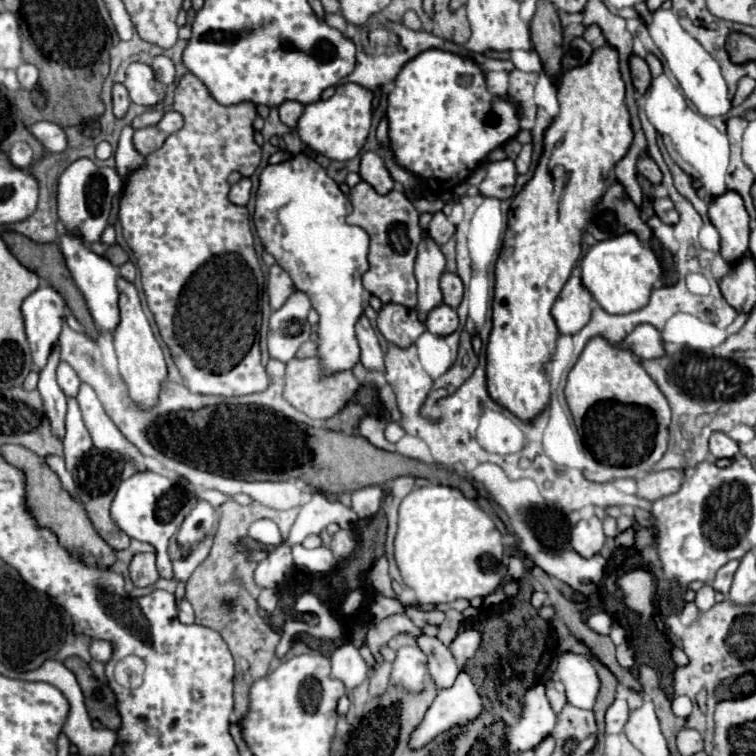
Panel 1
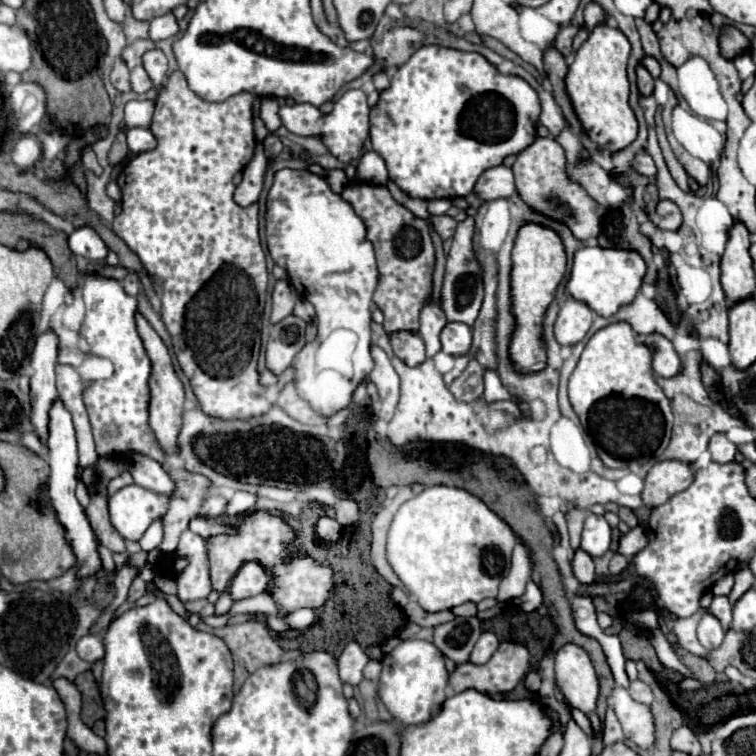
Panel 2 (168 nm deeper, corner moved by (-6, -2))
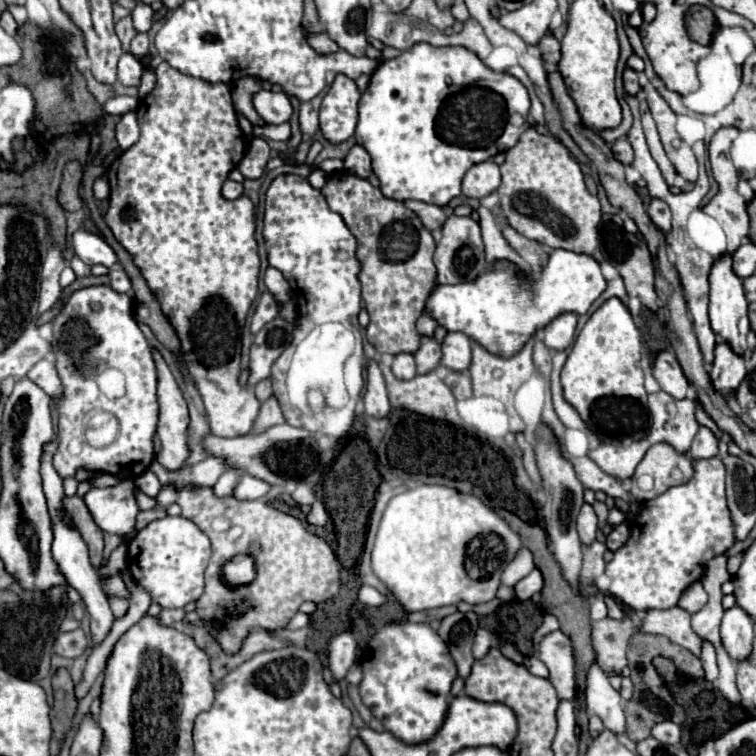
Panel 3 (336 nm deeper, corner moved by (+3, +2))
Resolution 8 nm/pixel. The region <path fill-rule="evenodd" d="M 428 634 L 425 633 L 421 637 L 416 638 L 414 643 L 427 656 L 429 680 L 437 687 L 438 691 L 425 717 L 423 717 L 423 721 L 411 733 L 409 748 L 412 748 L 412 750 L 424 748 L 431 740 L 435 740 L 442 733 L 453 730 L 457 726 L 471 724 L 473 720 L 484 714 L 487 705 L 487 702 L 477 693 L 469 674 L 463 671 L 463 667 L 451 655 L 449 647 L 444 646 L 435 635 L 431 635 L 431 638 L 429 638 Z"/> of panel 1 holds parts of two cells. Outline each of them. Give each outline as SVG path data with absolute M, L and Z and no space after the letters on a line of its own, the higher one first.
M425 633L414 640L415 645L423 650L428 659L428 671L430 681L438 690L453 686L457 675L463 670L463 667L455 661L451 655L449 647L444 644L435 635L428 636Z
M462 670L460 674L457 675L453 686L437 691L431 706L429 706L425 717L423 717L423 721L421 721L421 724L416 726L411 733L409 748L412 748L412 750L424 748L431 740L435 740L435 738L442 733L453 730L453 728L457 728L457 726L460 727L471 724L473 720L479 718L481 714L484 714L486 705L487 702L477 693L469 674Z

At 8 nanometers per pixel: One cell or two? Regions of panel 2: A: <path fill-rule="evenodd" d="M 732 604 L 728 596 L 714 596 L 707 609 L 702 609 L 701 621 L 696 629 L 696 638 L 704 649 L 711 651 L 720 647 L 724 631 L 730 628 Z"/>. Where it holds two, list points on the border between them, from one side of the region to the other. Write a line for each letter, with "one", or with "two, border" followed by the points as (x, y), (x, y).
A: two, border (705, 609), (713, 614), (724, 630)

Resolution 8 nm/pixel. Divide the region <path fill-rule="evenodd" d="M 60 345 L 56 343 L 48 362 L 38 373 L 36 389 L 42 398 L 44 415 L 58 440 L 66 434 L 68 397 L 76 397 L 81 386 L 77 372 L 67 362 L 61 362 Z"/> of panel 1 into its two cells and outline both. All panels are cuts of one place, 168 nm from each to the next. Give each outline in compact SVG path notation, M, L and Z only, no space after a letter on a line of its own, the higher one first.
M56 343L48 357L48 362L38 373L36 389L42 398L44 415L49 420L52 432L58 440L64 440L66 434L66 414L68 397L57 383L56 371L60 363L60 345Z
M67 362L58 364L56 371L57 383L66 397L76 397L81 386L81 379L77 372Z

